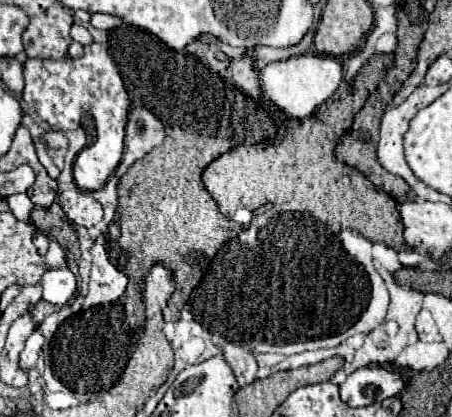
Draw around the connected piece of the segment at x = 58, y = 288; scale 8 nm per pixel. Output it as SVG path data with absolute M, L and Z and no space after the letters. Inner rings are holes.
M67 267L47 269L41 279L41 285L43 285L43 299L51 301L53 305L67 305L77 289L75 275Z

